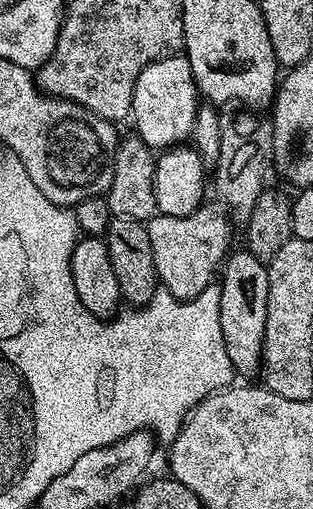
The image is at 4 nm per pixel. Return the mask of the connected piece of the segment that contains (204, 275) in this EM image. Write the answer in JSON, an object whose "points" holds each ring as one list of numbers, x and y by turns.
{"points":[[201,206,185,216,161,216,159,214,147,221,150,234,150,247,154,249,154,266,156,279,162,285,163,291,174,294,179,300,193,300,206,286,217,279,222,265,230,251,228,242,232,238,233,225,229,217,219,207]]}

